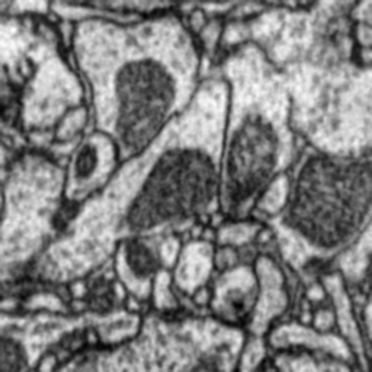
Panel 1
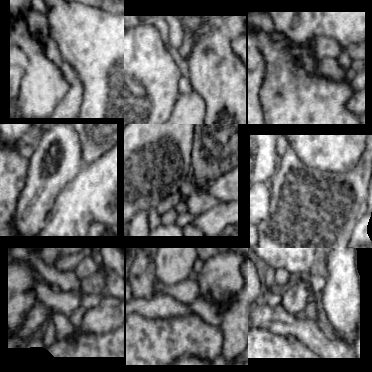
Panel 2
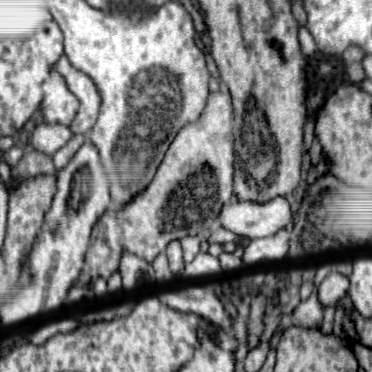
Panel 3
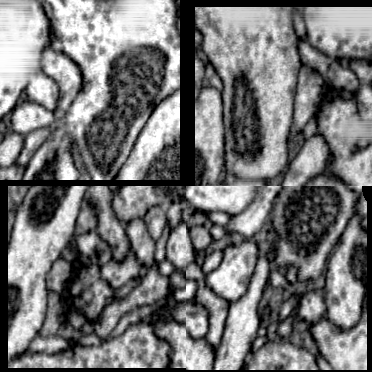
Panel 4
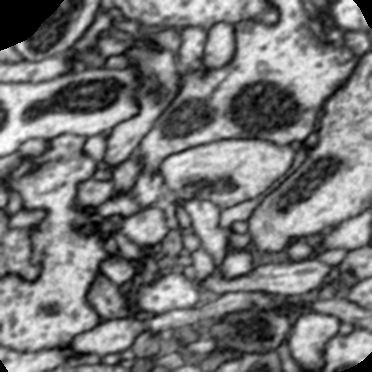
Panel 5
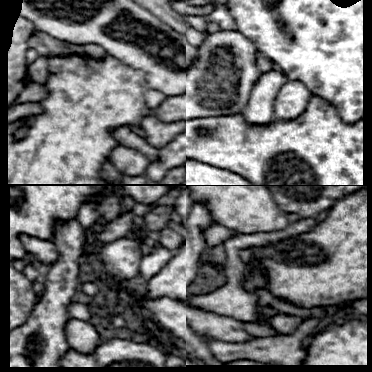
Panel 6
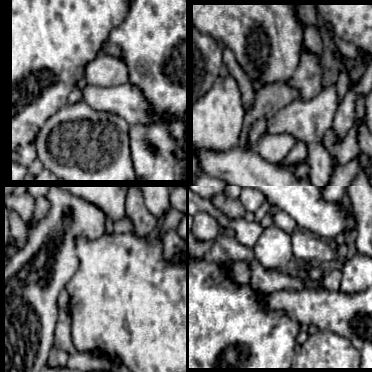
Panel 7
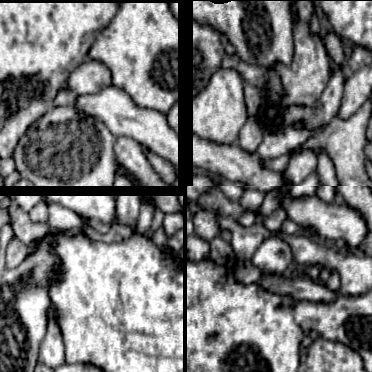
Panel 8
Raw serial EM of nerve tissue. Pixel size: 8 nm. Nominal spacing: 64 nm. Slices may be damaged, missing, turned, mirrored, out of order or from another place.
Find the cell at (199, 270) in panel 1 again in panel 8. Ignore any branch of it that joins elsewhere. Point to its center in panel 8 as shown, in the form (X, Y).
(206, 223)

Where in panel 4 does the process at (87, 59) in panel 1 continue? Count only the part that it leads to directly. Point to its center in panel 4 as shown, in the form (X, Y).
(125, 40)

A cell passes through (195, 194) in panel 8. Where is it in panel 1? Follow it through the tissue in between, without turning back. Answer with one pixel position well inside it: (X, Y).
(273, 200)

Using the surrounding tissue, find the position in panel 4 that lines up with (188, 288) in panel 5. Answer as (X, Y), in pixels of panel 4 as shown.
(245, 243)

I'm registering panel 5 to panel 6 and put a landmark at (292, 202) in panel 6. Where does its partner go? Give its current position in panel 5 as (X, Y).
(288, 135)

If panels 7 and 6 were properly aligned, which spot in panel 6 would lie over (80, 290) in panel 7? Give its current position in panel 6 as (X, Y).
(100, 64)

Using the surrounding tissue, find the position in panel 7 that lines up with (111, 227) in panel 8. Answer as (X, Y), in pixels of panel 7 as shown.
(119, 218)

